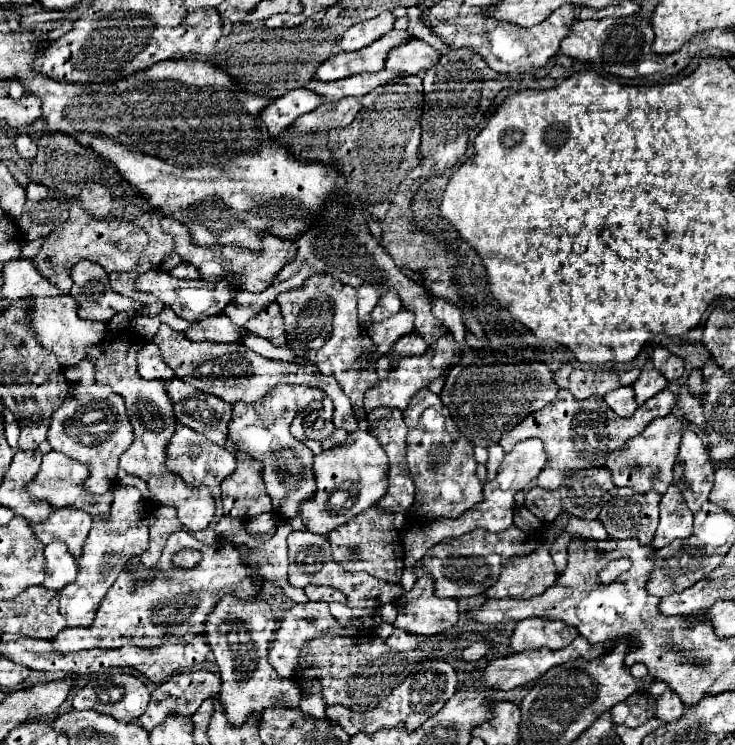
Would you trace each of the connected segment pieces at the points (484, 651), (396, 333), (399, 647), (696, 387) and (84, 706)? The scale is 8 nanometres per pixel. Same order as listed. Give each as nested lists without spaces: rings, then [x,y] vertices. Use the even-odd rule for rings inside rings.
[[[469,642],[469,646],[463,650],[463,660],[467,660],[467,662],[477,662],[477,660],[481,660],[481,658],[485,658],[487,654],[489,654],[489,644],[485,644],[485,642]]]
[[[403,308],[401,312],[397,312],[397,316],[387,318],[385,322],[373,322],[367,328],[367,332],[371,334],[373,344],[377,346],[377,352],[371,356],[371,362],[375,362],[383,354],[387,354],[391,344],[397,342],[403,334],[409,334],[413,330],[413,320],[415,320],[413,312]]]
[[[393,630],[393,634],[385,640],[387,646],[395,652],[407,652],[407,650],[413,650],[413,646],[418,646],[418,639],[416,635],[407,634],[404,630]]]
[[[697,368],[693,370],[693,374],[689,376],[689,390],[693,392],[693,394],[702,396],[705,388],[705,382],[702,375],[702,369]]]
[[[115,674],[115,676],[95,676],[89,682],[85,682],[73,698],[75,710],[97,710],[101,714],[109,714],[119,722],[135,722],[135,718],[147,708],[151,698],[149,686],[143,684],[137,676],[131,674]]]

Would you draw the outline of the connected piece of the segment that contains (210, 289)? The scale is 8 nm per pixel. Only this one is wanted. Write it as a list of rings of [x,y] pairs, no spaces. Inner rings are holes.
[[[149,270],[145,274],[139,274],[137,276],[137,282],[135,282],[137,290],[141,292],[151,292],[155,294],[167,308],[171,308],[177,316],[185,318],[185,320],[191,320],[191,322],[197,322],[201,318],[207,318],[207,316],[215,316],[215,314],[221,314],[223,308],[233,300],[233,296],[237,294],[237,290],[227,282],[227,280],[219,280],[219,282],[205,282],[205,280],[179,280],[179,278],[173,278],[169,272],[163,272],[163,270]]]

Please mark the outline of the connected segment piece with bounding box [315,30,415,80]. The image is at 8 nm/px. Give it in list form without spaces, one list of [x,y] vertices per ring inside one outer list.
[[[391,30],[389,34],[385,34],[385,38],[379,38],[365,50],[357,50],[353,54],[339,52],[331,56],[321,66],[317,66],[315,76],[319,80],[341,80],[341,78],[349,78],[361,72],[377,72],[385,66],[385,58],[389,56],[389,50],[413,38],[415,36],[411,36],[407,30]]]

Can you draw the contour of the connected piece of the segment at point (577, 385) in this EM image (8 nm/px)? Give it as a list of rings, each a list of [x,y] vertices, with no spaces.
[[[563,364],[555,374],[553,380],[559,388],[571,390],[577,400],[585,400],[589,396],[605,396],[611,390],[621,386],[629,386],[639,378],[639,370],[629,372],[609,372],[609,370],[579,370],[571,364]]]

